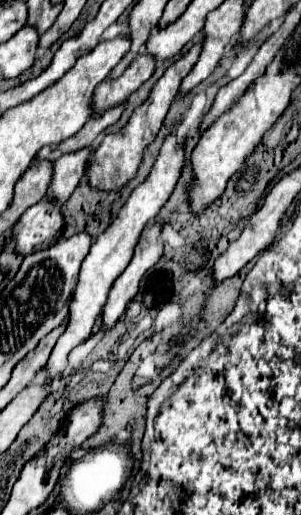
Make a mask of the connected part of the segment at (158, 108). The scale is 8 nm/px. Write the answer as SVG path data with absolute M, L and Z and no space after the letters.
M195 43L179 61L175 61L165 73L163 77L155 83L151 95L147 97L147 101L143 105L139 105L131 119L127 121L127 125L115 133L115 135L105 135L101 145L97 147L97 151L93 153L95 157L95 163L89 167L89 183L95 187L95 189L101 189L101 191L117 191L121 189L129 179L133 179L133 175L137 175L137 169L139 169L139 163L141 163L141 157L143 157L143 151L147 149L147 145L155 139L157 131L161 129L163 125L163 119L169 111L169 105L171 101L175 99L175 95L179 93L179 85L183 81L183 77L193 69L193 65L197 63L197 57L201 53L201 43Z

